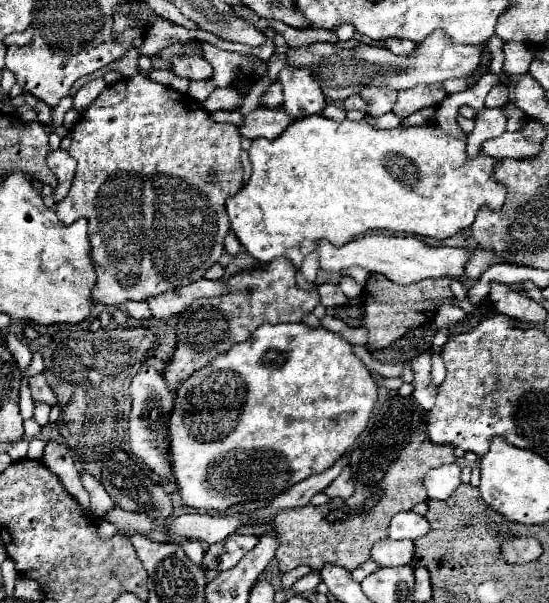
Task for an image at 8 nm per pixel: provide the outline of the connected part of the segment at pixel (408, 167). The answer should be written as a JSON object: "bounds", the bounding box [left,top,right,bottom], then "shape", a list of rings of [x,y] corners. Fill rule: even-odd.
{"bounds":[225,115,505,269],"shape":[[[309,115],[309,117],[303,117],[303,119],[297,119],[293,121],[285,133],[281,133],[277,139],[253,139],[251,143],[251,149],[249,149],[249,161],[251,161],[251,167],[253,167],[253,173],[249,177],[249,181],[239,189],[237,195],[229,197],[227,203],[225,203],[225,209],[227,209],[227,215],[229,215],[229,223],[231,223],[231,231],[237,235],[237,239],[241,241],[241,245],[247,249],[247,253],[261,261],[261,263],[269,263],[273,259],[279,259],[279,257],[287,257],[293,261],[293,265],[299,269],[305,255],[313,251],[313,245],[315,241],[319,239],[325,239],[329,241],[331,245],[335,247],[341,247],[345,245],[347,241],[367,233],[367,231],[375,231],[375,229],[381,229],[381,231],[393,231],[393,233],[411,233],[411,235],[421,235],[421,237],[435,237],[435,239],[445,239],[445,237],[451,237],[455,235],[457,231],[469,227],[475,217],[477,217],[477,211],[483,207],[483,205],[489,205],[493,209],[499,209],[505,201],[505,187],[495,183],[493,177],[491,177],[491,169],[493,165],[497,163],[495,159],[479,153],[475,159],[469,159],[465,155],[465,137],[447,137],[439,131],[439,127],[435,123],[427,125],[427,127],[409,127],[409,129],[389,129],[389,131],[383,131],[383,129],[373,129],[367,121],[333,121],[333,119],[327,119],[323,115]]]}

